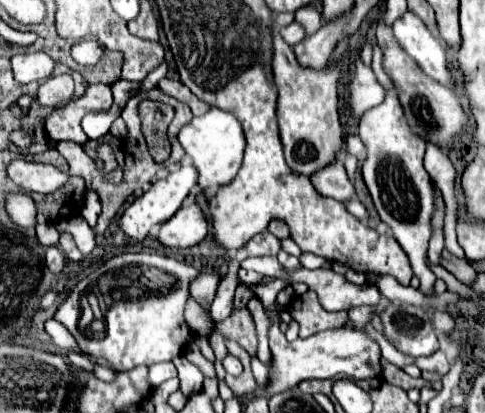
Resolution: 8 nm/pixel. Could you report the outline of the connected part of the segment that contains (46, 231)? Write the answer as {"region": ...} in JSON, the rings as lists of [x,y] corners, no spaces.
{"region":[[[43,223],[43,225],[37,225],[37,241],[45,247],[51,247],[51,245],[57,245],[59,241],[59,231],[53,223]]]}

